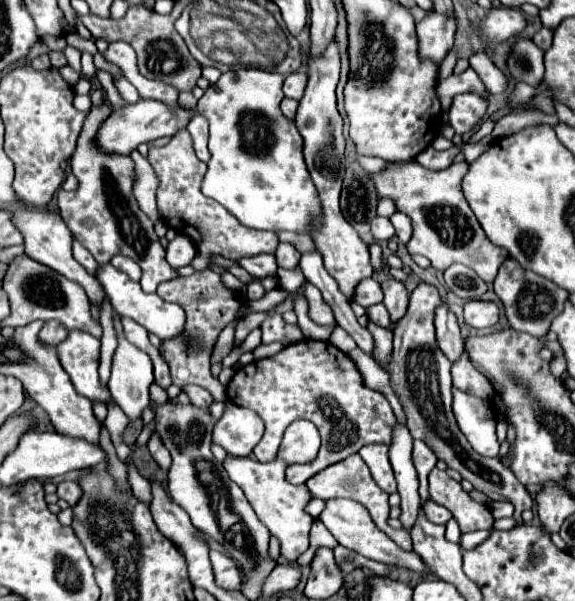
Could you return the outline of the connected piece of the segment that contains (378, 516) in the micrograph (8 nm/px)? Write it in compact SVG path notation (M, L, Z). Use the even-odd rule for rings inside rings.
M349 455L347 459L339 461L339 463L333 463L331 467L323 469L319 475L313 475L309 481L307 481L307 487L309 491L313 493L313 497L319 497L319 499L335 499L335 497L349 497L349 499L355 499L359 501L371 515L373 523L387 535L391 537L399 547L403 547L403 551L413 551L411 547L411 537L407 531L395 531L387 525L387 517L389 517L389 503L387 503L387 493L383 489L377 487L377 483L373 481L371 473L367 471L367 465L363 463L363 459L359 455Z

